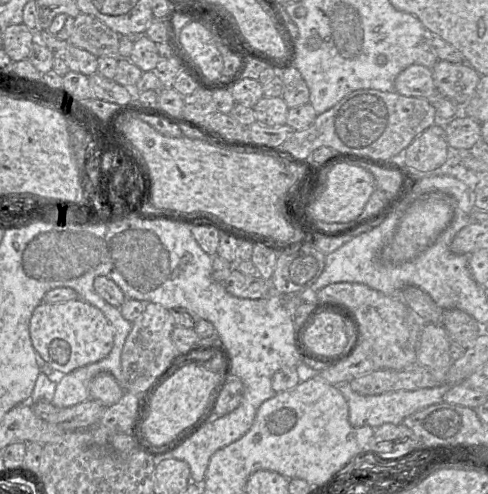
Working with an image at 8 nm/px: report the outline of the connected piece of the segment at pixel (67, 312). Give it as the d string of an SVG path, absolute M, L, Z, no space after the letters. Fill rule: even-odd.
M80 298L38 305L30 320L30 337L35 351L54 370L64 374L107 357L114 345L110 321L100 309Z

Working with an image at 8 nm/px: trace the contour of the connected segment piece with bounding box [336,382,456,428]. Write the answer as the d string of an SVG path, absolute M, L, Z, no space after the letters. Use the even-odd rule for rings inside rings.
M349 382L337 384L349 406L349 422L353 427L370 426L378 428L385 423L401 424L409 415L430 405L443 402L444 394L456 384L442 384L435 387L416 390L397 390L375 395L362 395L355 392Z

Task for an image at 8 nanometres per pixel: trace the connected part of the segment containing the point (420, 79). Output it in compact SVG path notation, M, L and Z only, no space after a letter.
M420 64L407 67L396 77L394 91L403 96L424 98L432 104L439 98L432 70Z

